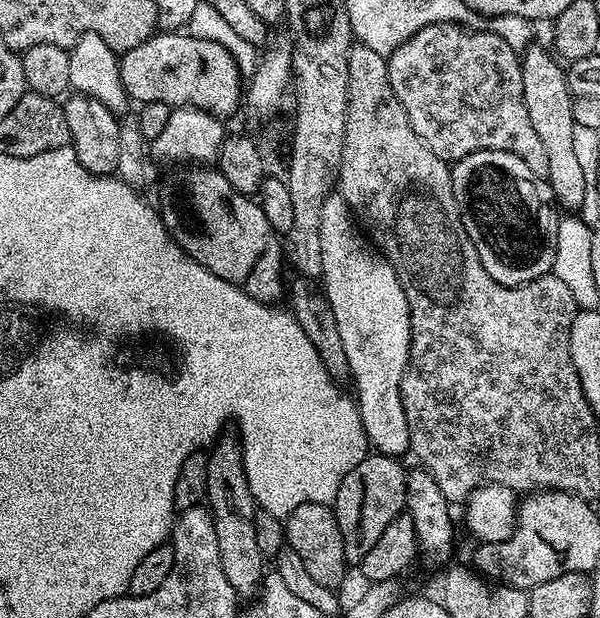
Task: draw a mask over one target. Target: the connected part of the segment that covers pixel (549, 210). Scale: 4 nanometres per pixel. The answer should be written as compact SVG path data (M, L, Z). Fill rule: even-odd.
M502 150L468 154L452 163L451 173L455 200L467 228L467 236L471 236L471 244L475 244L479 260L492 278L504 286L522 286L552 271L559 210L555 205L553 189L542 175L531 172L519 156Z

